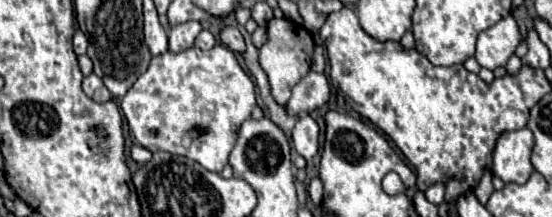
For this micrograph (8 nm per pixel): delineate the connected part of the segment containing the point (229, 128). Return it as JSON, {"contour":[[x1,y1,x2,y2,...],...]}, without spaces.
{"contour":[[226,45,208,51,190,47,180,53,166,51,150,61,146,73,120,101,134,139,150,151,168,151,198,161,204,169,220,173,238,139,240,125,256,105,252,79,238,65]]}

